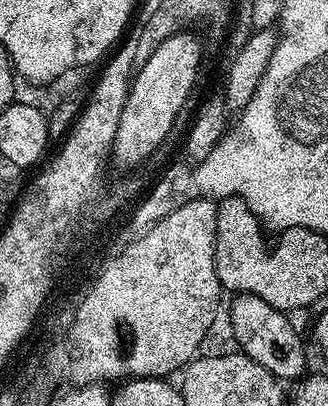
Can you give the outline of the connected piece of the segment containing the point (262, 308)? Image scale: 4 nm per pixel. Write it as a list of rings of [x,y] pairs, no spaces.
[[[238,294],[229,311],[231,319],[231,327],[233,329],[233,337],[239,343],[238,347],[242,354],[250,357],[251,360],[257,361],[259,365],[264,365],[265,369],[269,369],[276,379],[280,381],[288,381],[287,379],[300,380],[308,370],[307,355],[303,347],[303,341],[297,333],[294,325],[291,323],[292,319],[286,312],[276,309],[275,306],[269,305],[267,301],[261,297],[255,297],[252,294]]]

